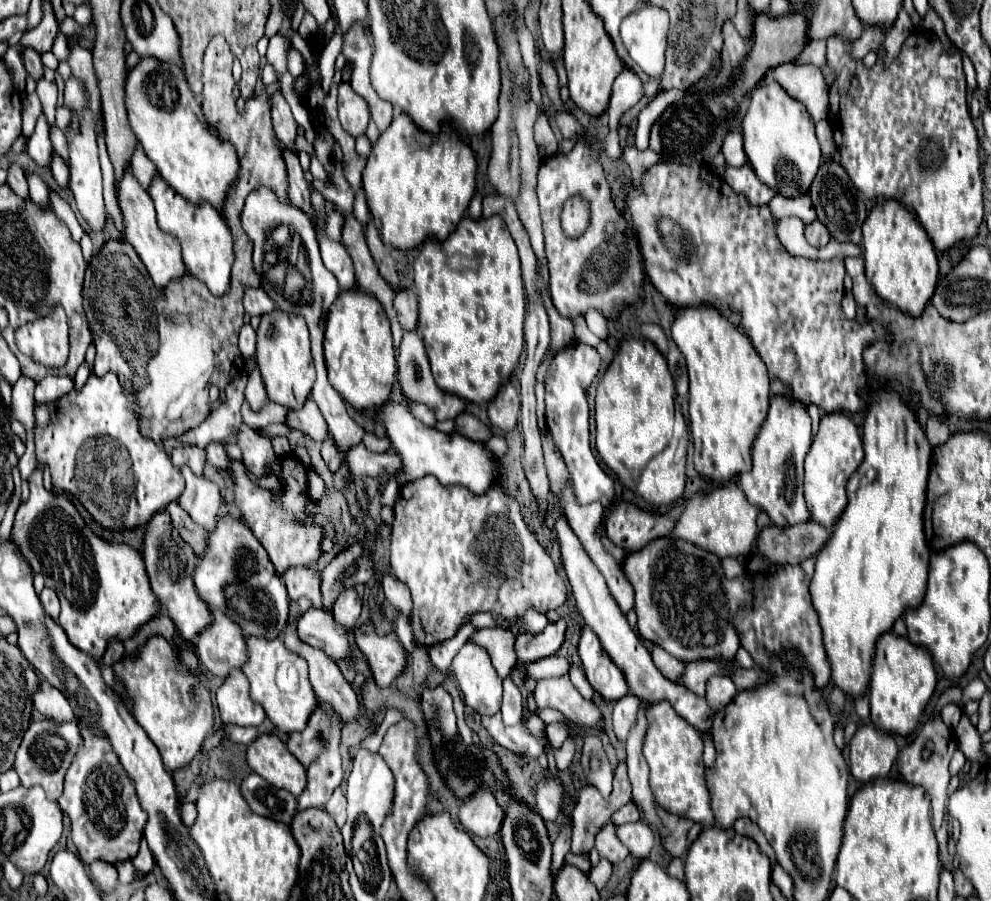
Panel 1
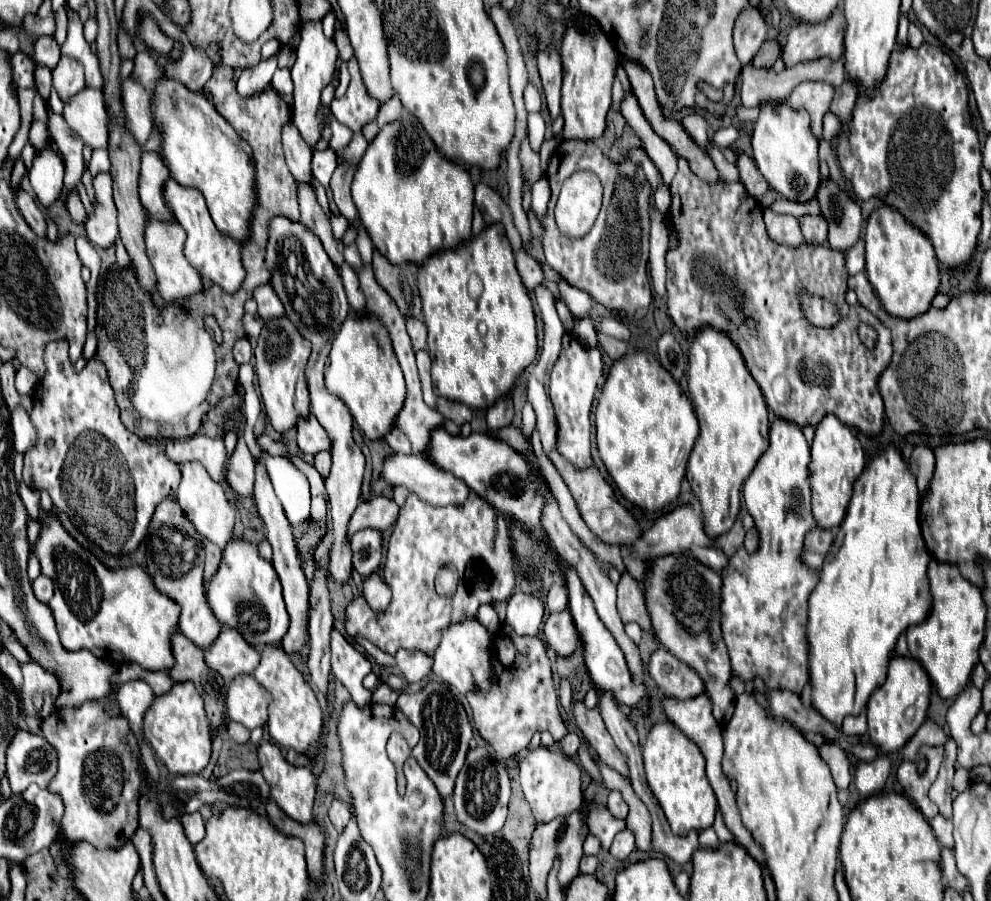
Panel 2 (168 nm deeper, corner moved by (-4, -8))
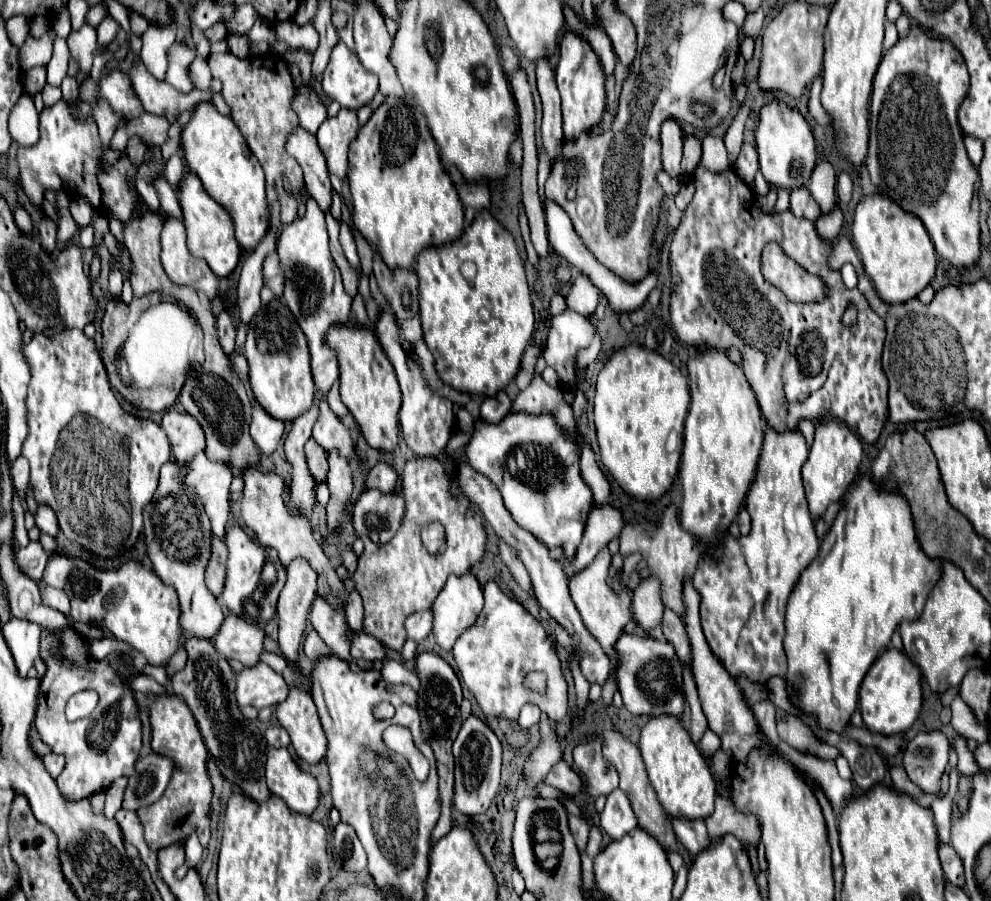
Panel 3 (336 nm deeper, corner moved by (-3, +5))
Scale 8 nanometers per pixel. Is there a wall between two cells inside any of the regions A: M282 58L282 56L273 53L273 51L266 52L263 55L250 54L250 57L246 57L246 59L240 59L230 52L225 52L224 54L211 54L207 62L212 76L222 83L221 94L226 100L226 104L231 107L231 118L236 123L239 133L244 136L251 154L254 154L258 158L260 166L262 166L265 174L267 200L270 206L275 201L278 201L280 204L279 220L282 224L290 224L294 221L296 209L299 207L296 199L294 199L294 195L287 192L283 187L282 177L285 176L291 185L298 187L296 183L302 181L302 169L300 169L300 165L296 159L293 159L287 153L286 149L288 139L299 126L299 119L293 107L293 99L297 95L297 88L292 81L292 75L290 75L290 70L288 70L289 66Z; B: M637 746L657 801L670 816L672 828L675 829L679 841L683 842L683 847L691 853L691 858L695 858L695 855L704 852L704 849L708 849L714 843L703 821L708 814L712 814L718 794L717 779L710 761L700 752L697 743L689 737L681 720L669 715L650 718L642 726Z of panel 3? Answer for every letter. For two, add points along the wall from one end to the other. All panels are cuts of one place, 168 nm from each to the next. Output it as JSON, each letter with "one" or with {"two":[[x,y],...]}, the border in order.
{"A":"one","B":{"two":[[671,818],[687,819],[702,819]]}}

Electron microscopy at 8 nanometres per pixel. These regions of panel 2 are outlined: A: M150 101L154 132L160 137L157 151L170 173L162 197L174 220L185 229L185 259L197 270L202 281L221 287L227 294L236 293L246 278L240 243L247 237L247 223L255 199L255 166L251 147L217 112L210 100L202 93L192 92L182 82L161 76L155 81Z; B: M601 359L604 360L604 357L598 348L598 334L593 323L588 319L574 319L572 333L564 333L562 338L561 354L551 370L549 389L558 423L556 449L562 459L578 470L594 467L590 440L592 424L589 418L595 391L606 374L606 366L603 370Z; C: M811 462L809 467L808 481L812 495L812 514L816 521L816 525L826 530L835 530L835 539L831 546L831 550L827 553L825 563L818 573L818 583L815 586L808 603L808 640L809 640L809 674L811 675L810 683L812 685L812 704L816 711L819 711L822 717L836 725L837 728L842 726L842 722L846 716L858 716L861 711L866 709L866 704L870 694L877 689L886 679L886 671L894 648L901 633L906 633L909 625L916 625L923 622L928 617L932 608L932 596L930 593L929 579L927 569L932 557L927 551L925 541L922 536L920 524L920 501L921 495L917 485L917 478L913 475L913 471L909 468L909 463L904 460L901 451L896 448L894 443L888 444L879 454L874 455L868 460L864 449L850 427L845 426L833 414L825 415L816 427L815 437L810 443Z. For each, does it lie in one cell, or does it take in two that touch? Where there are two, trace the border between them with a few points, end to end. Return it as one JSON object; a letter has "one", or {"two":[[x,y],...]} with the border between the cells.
{"A":{"two":[[170,179],[195,189],[204,198],[214,225],[239,243]]},"B":{"two":[[571,333],[582,343],[597,347]]},"C":{"two":[[867,459],[865,467],[852,484],[850,500],[844,518],[836,530]]}}

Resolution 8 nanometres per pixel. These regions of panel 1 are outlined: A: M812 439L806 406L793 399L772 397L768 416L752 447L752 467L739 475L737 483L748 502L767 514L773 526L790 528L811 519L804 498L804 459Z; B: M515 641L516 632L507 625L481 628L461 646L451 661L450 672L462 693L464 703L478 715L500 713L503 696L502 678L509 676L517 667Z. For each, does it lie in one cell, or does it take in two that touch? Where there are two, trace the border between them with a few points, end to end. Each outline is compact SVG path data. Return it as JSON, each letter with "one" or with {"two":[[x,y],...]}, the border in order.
{"A":"one","B":{"two":[[470,639],[488,653],[494,670],[501,678]]}}

